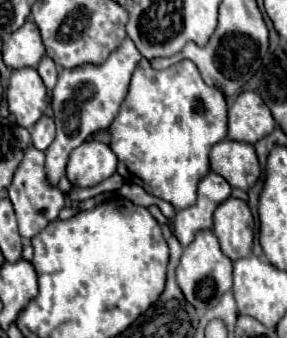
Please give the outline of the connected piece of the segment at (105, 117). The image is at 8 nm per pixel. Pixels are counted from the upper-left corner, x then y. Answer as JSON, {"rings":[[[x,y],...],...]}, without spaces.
{"rings":[[[124,39],[124,43],[116,51],[112,51],[102,65],[98,67],[84,65],[84,67],[60,71],[58,83],[52,89],[52,101],[50,101],[54,111],[54,121],[56,121],[56,139],[46,149],[46,173],[50,183],[56,185],[64,175],[66,161],[72,149],[82,145],[96,131],[110,127],[110,123],[118,115],[118,109],[126,97],[130,77],[140,59],[142,55],[134,47],[134,43],[130,39]]]}

